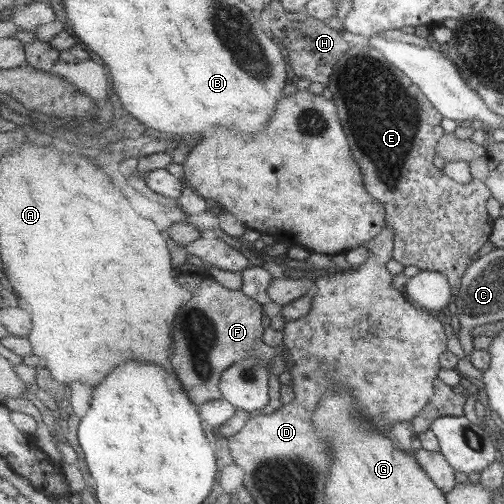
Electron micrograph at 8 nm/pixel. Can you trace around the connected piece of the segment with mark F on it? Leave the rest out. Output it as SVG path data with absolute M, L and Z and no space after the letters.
M202 275L199 290L179 309L175 318L175 346L171 355L171 368L186 387L195 404L223 399L220 382L223 373L239 361L261 357L273 360L286 352L285 346L265 344L263 328L264 309L261 303L247 296L242 290L229 290L215 279Z

